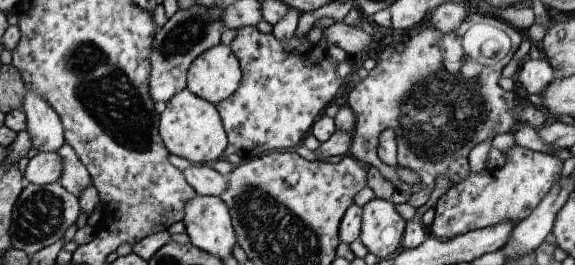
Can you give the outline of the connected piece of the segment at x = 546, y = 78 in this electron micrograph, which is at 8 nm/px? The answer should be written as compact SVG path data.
M542 56L539 59L526 58L518 68L518 78L528 94L542 94L548 84L555 80L555 70Z

